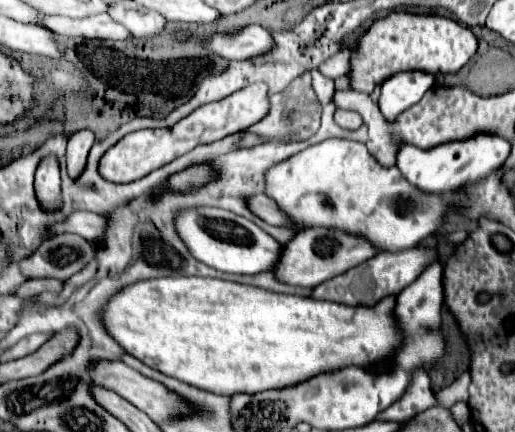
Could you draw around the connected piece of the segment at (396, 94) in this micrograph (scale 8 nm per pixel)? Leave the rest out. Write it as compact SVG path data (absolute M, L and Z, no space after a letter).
M399 72L389 76L381 84L379 108L385 120L395 120L401 112L421 100L421 96L435 84L435 76L429 72Z

